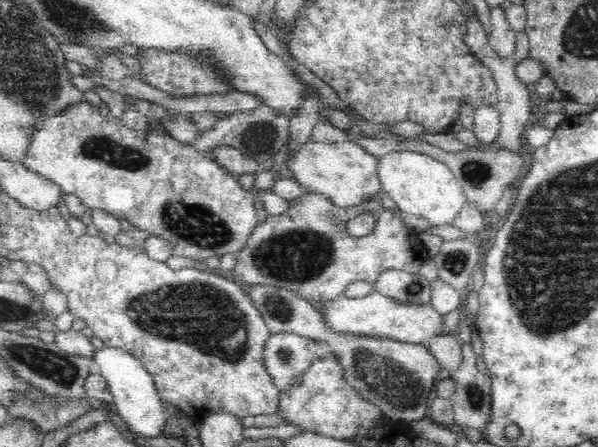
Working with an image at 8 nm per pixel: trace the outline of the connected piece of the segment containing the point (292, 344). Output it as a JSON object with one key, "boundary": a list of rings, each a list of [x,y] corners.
{"boundary":[[[293,333],[271,335],[265,348],[265,365],[279,390],[300,381],[300,374],[315,357],[308,349],[308,340]]]}

